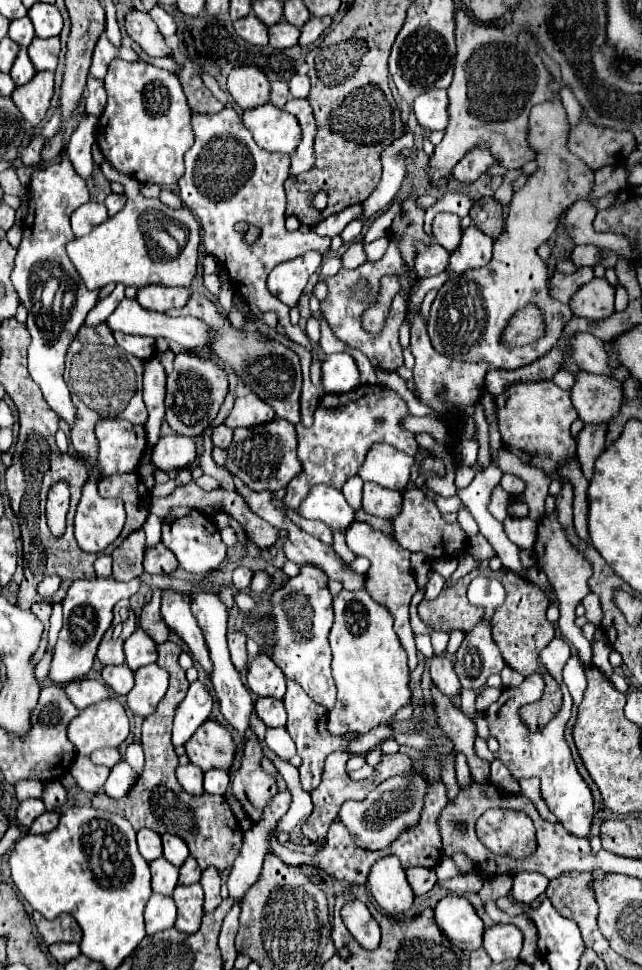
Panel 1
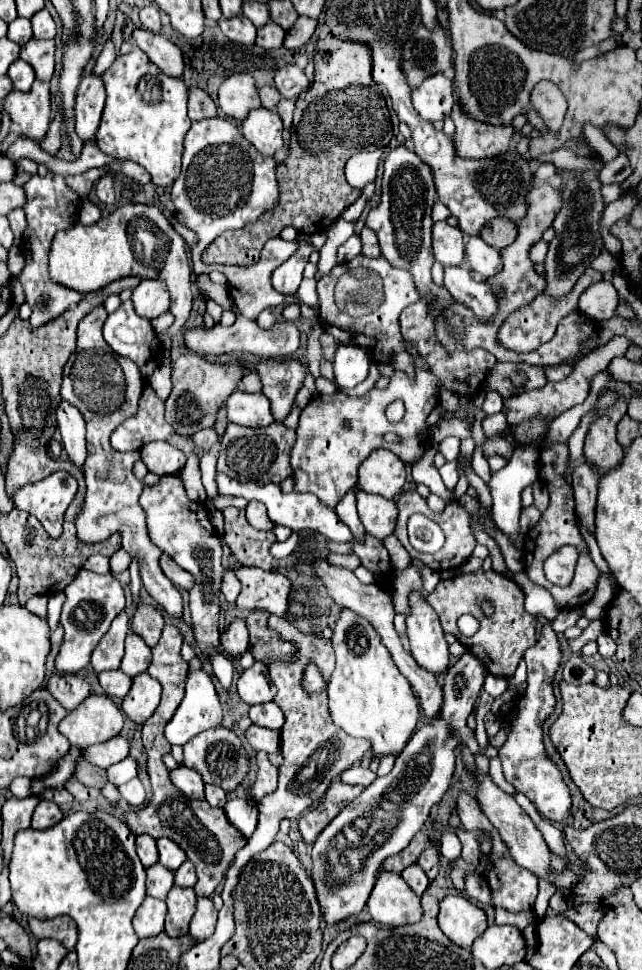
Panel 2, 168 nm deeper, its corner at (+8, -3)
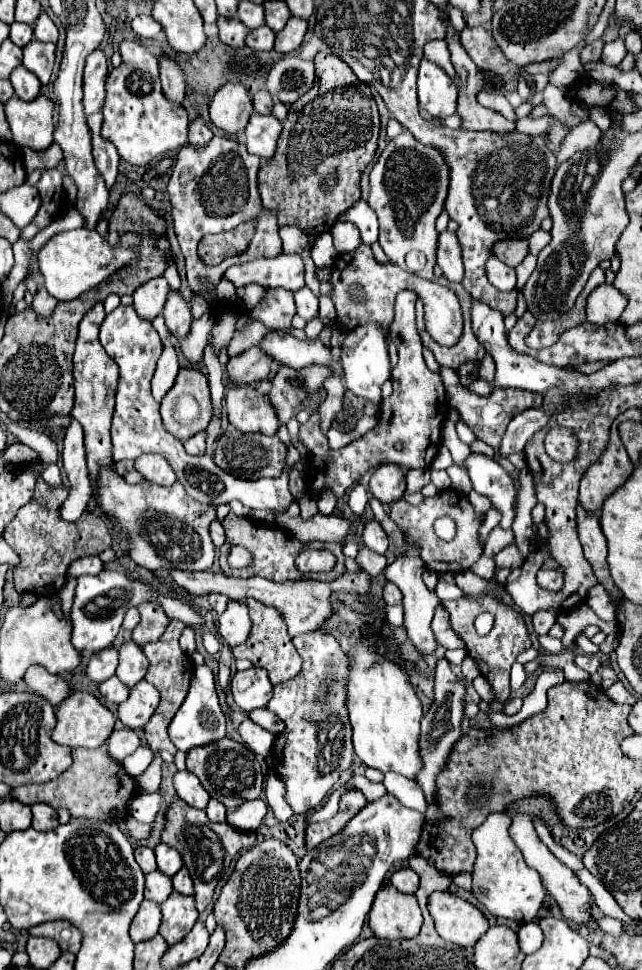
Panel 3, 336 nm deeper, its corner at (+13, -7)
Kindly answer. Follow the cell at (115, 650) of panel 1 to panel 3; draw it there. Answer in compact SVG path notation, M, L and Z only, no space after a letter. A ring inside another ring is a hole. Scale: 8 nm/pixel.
M108 647L108 649L102 649L96 655L92 655L86 673L94 683L102 683L114 675L116 667L118 667L118 651Z

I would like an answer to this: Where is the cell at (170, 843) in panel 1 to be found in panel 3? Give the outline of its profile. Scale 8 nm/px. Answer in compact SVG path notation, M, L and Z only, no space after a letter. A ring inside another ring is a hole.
M160 843L154 851L156 851L156 859L158 859L158 871L162 871L164 875L172 877L182 869L182 857L176 849Z

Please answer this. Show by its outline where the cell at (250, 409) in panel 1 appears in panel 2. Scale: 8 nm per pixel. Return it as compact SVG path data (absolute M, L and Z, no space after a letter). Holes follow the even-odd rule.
M235 391L227 399L227 419L241 427L267 427L273 423L269 399L263 393Z

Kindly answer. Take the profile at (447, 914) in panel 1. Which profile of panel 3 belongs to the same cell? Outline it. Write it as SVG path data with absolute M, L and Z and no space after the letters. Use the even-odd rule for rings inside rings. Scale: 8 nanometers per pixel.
M448 891L432 893L428 897L428 911L436 923L438 935L462 947L476 945L488 929L488 919L480 909Z

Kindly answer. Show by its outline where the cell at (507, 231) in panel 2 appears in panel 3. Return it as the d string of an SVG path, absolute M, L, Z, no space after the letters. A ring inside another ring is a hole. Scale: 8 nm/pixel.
M510 239L510 241L498 241L494 245L494 255L506 263L508 267L518 267L524 257L528 255L528 241L526 239Z

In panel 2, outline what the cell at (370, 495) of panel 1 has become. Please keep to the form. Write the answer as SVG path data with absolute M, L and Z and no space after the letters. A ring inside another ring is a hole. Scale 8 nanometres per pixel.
M357 491L357 511L365 531L377 539L385 539L393 533L397 523L397 503L373 493Z

